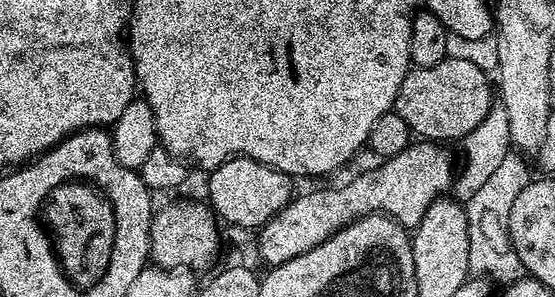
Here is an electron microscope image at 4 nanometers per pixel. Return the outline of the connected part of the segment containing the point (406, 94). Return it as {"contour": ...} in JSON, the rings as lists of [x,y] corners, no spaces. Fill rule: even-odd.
{"contour":[[[450,57],[437,65],[412,66],[405,81],[401,81],[401,89],[397,89],[393,110],[401,117],[401,121],[405,121],[405,125],[409,125],[412,136],[420,140],[462,141],[491,111],[493,83],[487,79],[490,79],[488,72],[477,69],[477,65]]]}

